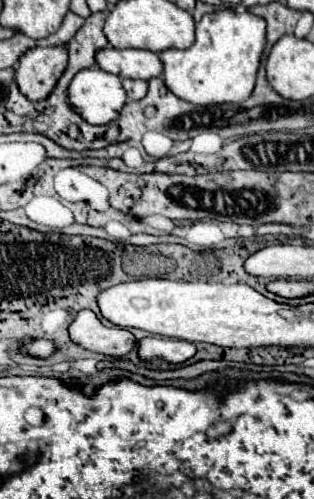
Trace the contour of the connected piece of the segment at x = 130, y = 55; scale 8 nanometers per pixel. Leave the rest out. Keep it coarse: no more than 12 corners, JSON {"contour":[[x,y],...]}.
{"contour":[[145,49],[97,51],[97,65],[121,79],[149,81],[163,71]]}

